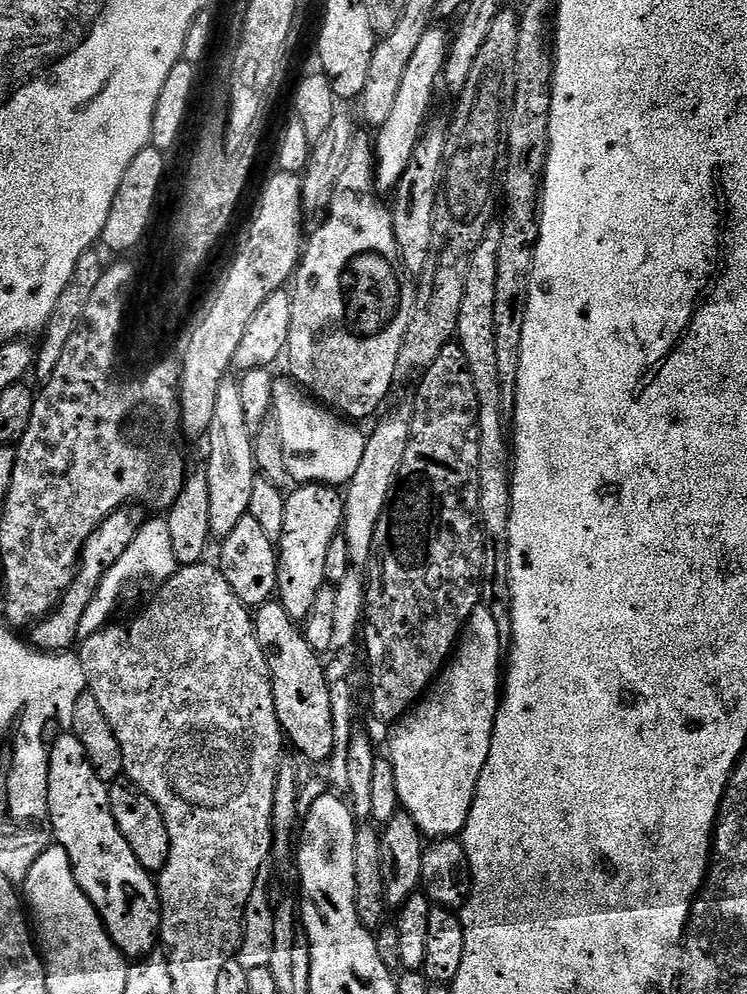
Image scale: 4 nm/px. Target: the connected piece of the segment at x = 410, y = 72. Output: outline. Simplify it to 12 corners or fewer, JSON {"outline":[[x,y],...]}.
{"outline":[[430,27],[374,136],[375,185],[391,193],[433,115],[450,32]]}

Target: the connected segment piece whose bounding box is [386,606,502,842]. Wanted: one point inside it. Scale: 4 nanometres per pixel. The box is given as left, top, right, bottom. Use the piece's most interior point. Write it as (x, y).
(438, 749)

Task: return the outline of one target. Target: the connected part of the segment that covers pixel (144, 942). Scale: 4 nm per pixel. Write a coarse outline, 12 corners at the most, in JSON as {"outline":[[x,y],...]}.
{"outline":[[82,742],[48,748],[51,835],[126,958],[157,951],[160,893]]}

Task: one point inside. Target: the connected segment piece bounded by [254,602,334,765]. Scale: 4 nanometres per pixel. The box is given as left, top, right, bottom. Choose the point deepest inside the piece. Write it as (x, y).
(301, 692)

